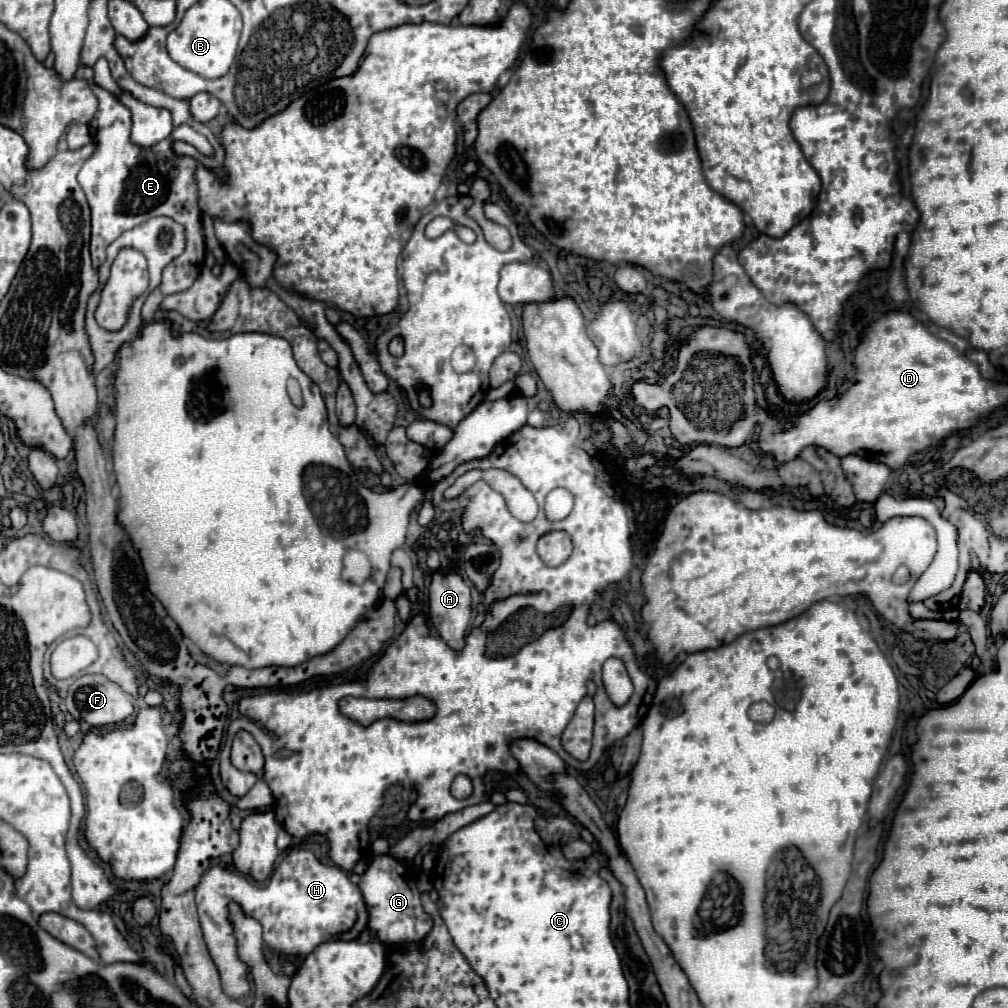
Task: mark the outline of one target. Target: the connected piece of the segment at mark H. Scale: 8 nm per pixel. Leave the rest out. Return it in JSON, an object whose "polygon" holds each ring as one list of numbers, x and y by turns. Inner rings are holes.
{"polygon":[[291,849,273,871,271,881,263,885,251,883,239,873,211,867,197,885,197,911,207,949,221,975,223,991,233,999,247,995,249,983,247,965,237,957,233,927,227,919,229,901,239,901,245,915,263,923,263,939,269,941,271,949,297,957,309,955,325,941,357,939,367,927,367,909,359,887,349,881,343,869,319,863,311,851]]}

